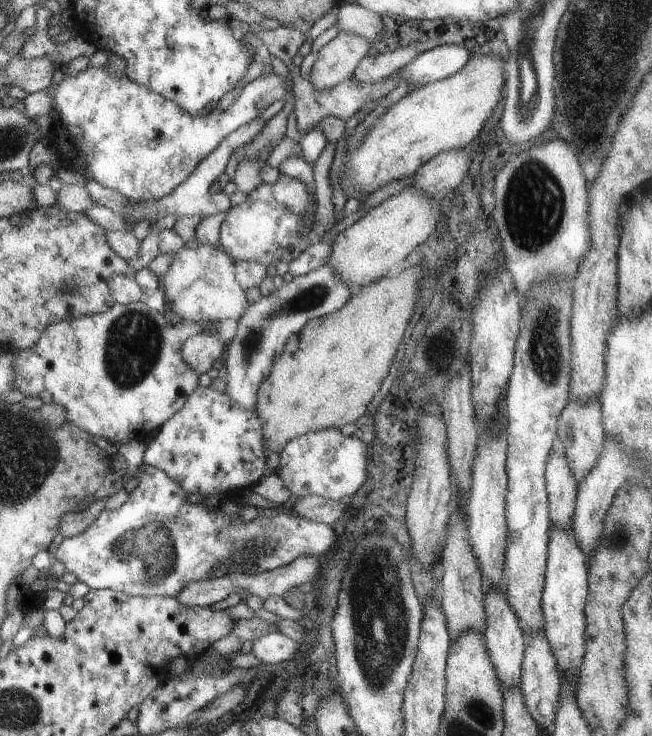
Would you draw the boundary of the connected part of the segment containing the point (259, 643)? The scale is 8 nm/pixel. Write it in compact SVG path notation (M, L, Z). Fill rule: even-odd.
M275 631L256 638L246 644L246 647L261 661L261 664L265 662L274 665L291 660L300 649L300 644Z

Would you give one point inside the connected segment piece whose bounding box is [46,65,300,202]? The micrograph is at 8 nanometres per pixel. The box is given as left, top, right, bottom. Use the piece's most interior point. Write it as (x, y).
(127, 138)

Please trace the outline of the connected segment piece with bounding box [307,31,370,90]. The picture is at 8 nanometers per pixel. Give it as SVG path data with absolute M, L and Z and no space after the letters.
M339 31L318 50L307 81L321 90L353 78L357 63L368 54L369 42L365 37Z

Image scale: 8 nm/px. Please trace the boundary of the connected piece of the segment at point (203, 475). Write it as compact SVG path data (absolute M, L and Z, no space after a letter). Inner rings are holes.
M197 385L187 395L183 406L175 411L157 428L149 444L145 446L142 463L162 470L178 484L186 494L202 494L204 497L219 495L231 490L243 491L253 487L263 477L265 456L262 449L262 422L255 410L241 408L223 391L216 391L210 385Z

